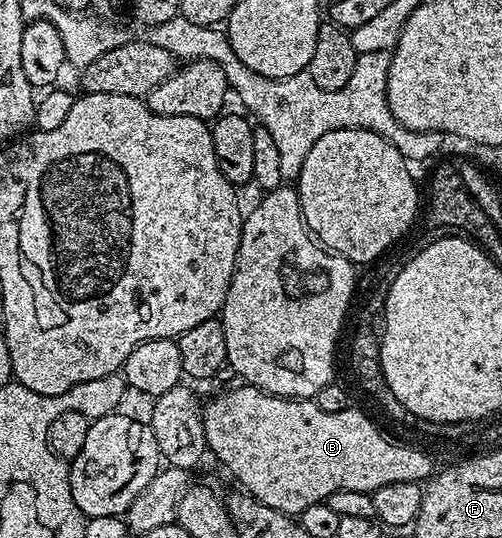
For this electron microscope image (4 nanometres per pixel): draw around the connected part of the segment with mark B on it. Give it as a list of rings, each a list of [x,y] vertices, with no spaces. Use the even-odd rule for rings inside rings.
[[[243,383],[240,386],[240,389],[231,389],[228,393],[213,398],[208,405],[206,402],[205,408],[202,410],[205,439],[210,456],[215,456],[243,484],[240,486],[252,497],[265,503],[265,507],[273,507],[282,513],[297,515],[301,511],[305,511],[305,507],[313,507],[313,503],[326,501],[329,495],[333,495],[337,491],[361,491],[372,494],[389,483],[413,483],[414,481],[423,483],[432,476],[431,461],[421,450],[414,449],[411,445],[402,445],[399,441],[390,441],[361,410],[355,409],[356,407],[348,407],[345,411],[337,411],[337,415],[329,415],[329,411],[321,411],[321,407],[317,407],[314,400],[311,399],[274,397],[271,393],[266,393],[264,389],[256,389],[254,385]]]

